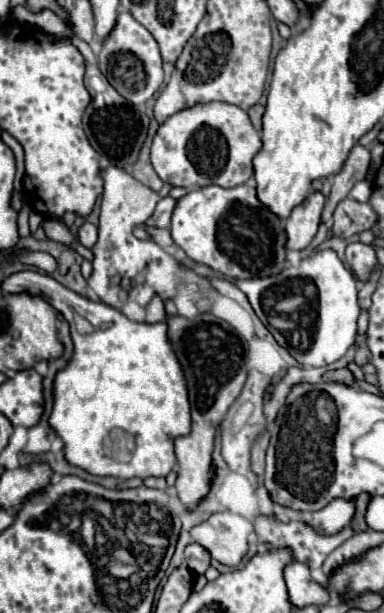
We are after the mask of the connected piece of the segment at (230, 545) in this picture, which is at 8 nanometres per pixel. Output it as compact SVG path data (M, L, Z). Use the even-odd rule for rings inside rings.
M215 513L203 525L191 529L193 539L203 545L213 559L227 567L235 567L247 555L249 535L253 533L253 523L235 513Z

